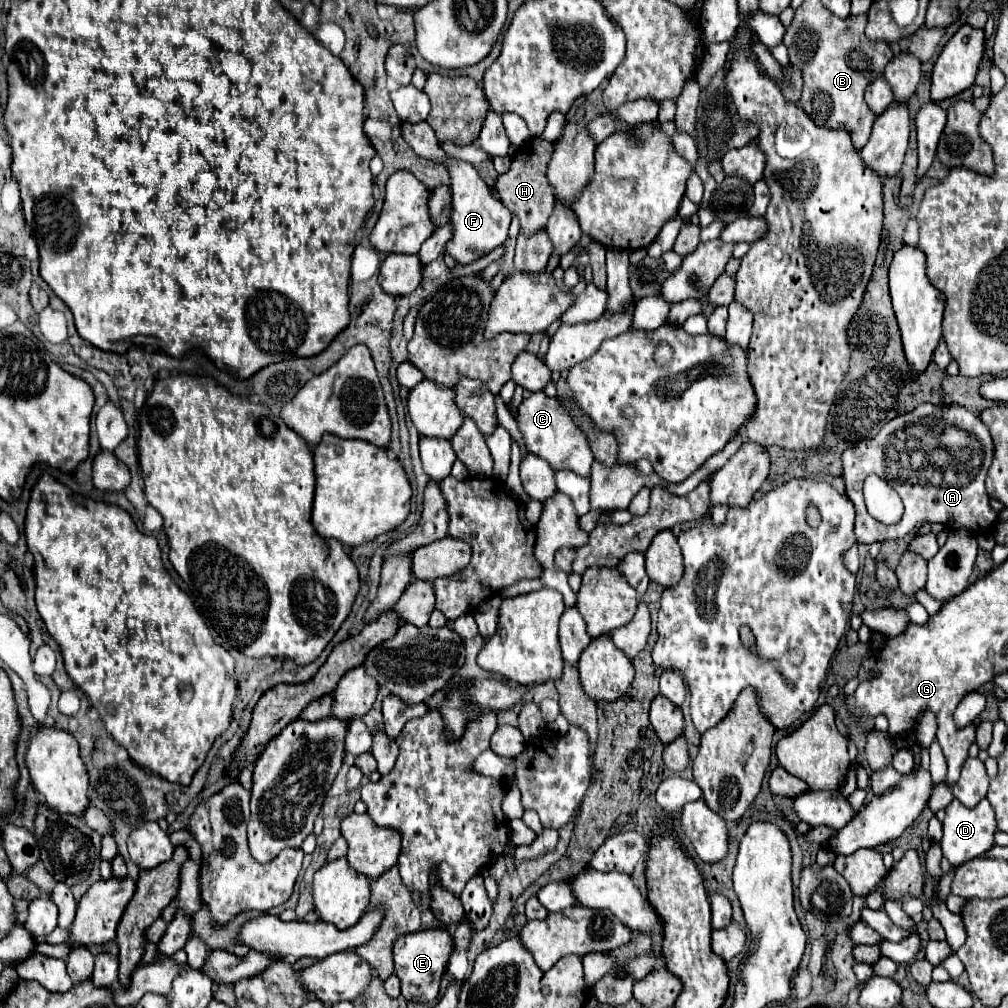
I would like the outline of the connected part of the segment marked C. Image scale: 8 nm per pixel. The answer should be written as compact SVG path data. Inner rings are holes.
M533 392L531 398L521 402L517 422L529 452L547 460L555 472L561 468L567 468L581 476L591 474L593 452L589 450L587 436L573 424L567 410L557 402L557 398L549 398L545 392Z

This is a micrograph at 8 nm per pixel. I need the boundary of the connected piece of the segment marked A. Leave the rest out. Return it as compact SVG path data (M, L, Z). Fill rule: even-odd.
M921 404L909 414L901 414L889 420L875 438L867 438L857 446L845 450L841 460L843 460L843 480L847 484L847 496L851 498L857 510L855 534L859 542L873 544L873 542L897 540L907 536L917 524L923 524L923 522L937 522L947 526L947 530L967 528L973 534L981 534L989 530L997 520L997 512L989 504L989 494L985 494L985 474L993 460L993 440L991 440L989 428L981 424L981 418L959 404L945 404L945 406ZM869 474L877 474L883 480L887 480L903 498L905 514L899 524L885 526L875 518L871 518L869 512L865 510L861 488L863 488L863 480Z

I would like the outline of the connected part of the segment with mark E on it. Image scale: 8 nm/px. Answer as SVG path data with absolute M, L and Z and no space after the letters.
M431 928L399 936L393 946L393 958L395 958L395 974L401 980L401 996L411 1002L433 1002L439 996L441 978L445 974L451 954L453 954L453 934L447 928Z

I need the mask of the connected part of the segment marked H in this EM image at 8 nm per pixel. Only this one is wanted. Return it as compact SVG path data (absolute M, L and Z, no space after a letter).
M537 136L537 138L529 138L529 142L521 144L515 154L513 154L513 162L511 168L501 174L495 180L495 188L501 194L501 202L519 216L521 222L521 232L523 234L533 234L537 232L541 226L547 224L553 206L555 206L555 194L553 188L547 182L547 162L551 160L553 154L553 142L547 142L545 138Z

